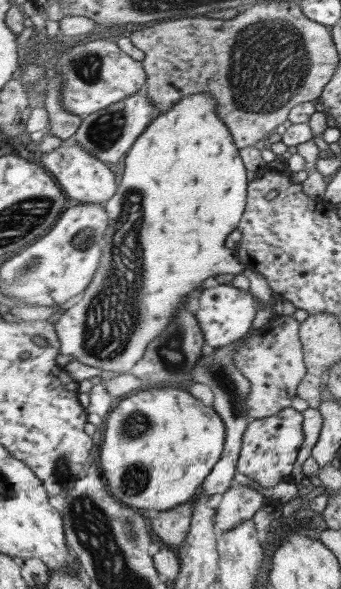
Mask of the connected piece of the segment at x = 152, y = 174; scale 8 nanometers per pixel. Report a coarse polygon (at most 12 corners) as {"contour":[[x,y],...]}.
{"contour":[[209,92],[158,113],[103,203],[59,353],[127,374],[244,265],[246,170]]}

